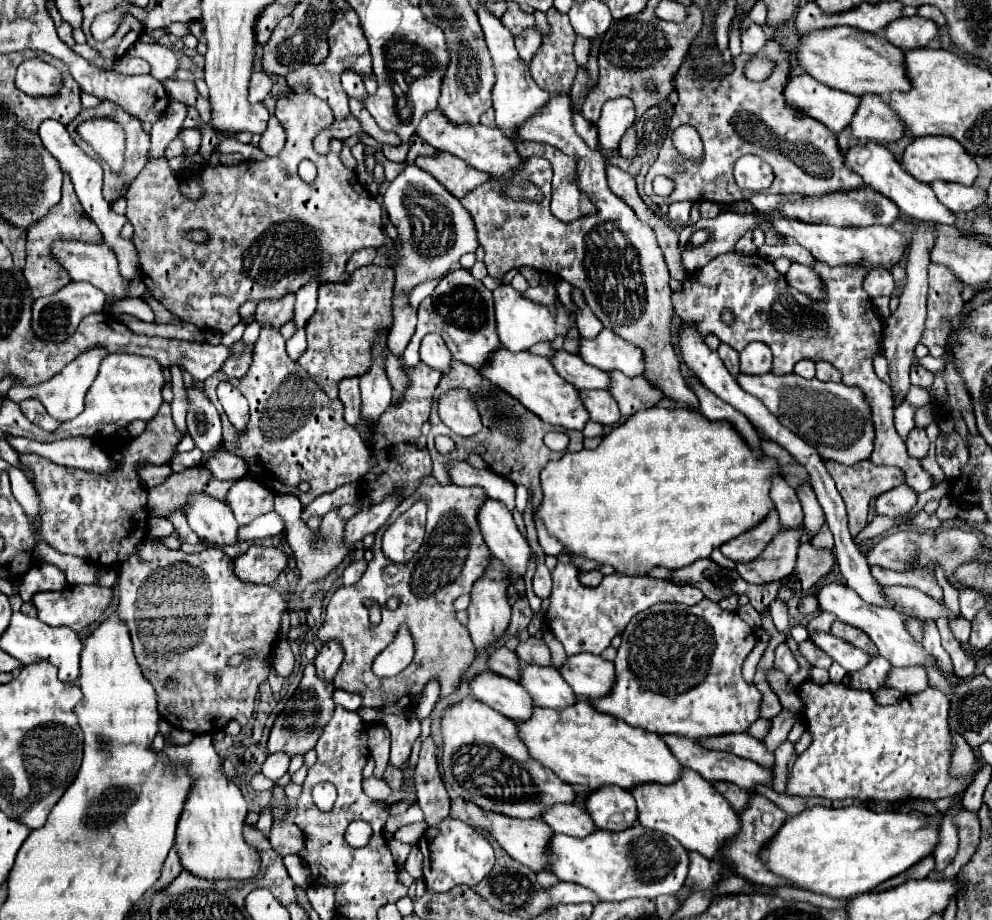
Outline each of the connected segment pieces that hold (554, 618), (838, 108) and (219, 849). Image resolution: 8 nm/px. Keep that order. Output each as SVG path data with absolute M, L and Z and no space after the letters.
M557 561L557 567L551 571L553 577L553 593L551 593L551 607L547 611L549 629L557 641L563 643L567 655L575 653L593 653L601 655L611 645L611 639L627 627L633 615L653 607L655 603L683 603L683 605L697 605L703 599L693 585L675 585L663 579L651 577L629 577L623 573L607 575L597 587L585 587L577 579L577 569L573 565L565 565Z
M809 75L791 77L785 87L787 105L807 113L809 117L827 125L833 133L849 127L861 97L831 89Z
M197 735L193 743L179 747L167 741L165 753L171 761L189 761L193 789L187 797L183 817L177 823L175 849L185 871L199 879L237 879L247 881L259 873L259 851L245 843L243 823L247 817L247 803L241 789L223 773L223 763L213 749L211 735Z

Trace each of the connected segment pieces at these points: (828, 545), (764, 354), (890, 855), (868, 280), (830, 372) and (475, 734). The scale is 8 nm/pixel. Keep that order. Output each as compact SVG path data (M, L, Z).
M825 523L823 529L819 531L819 537L815 537L815 541L811 541L811 545L813 545L815 549L829 549L829 551L833 549L833 535L831 535L827 523Z
M749 343L741 351L741 373L765 375L771 371L771 349L761 343Z
M817 805L805 809L795 817L787 817L779 833L761 851L761 859L775 875L785 877L799 889L807 889L829 897L853 897L859 893L867 893L875 889L879 883L907 871L915 863L931 855L935 851L935 845L939 845L939 823L931 819L919 819L917 815L895 811L875 813L867 807L855 805L843 809L827 809Z
M875 269L875 273L869 273L865 277L865 281L863 281L863 289L867 291L867 295L871 299L881 297L881 295L891 297L893 295L893 289L895 289L893 285L895 285L893 283L893 277L885 269Z
M817 363L817 375L819 381L841 381L841 373L831 365L831 363Z
M465 699L447 709L441 729L445 741L441 759L443 777L465 801L515 819L541 817L555 803L575 803L575 789L529 755L519 737L517 723L499 711L475 699Z

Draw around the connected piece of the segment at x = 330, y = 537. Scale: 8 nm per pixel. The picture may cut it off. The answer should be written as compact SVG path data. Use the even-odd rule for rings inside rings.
M275 495L274 511L277 511L283 519L285 519L285 529L287 529L287 543L291 547L291 557L295 559L295 567L299 571L299 579L301 585L309 585L315 581L325 579L333 569L337 569L343 559L349 555L351 549L347 549L347 545L343 545L343 533L345 533L345 521L339 515L339 507L333 507L329 511L329 515L325 515L321 519L321 529L317 533L317 537L313 535L313 531L301 521L301 512L303 505L299 499L293 495Z

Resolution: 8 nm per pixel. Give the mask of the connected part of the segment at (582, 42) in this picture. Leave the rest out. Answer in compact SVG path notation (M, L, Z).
M577 37L575 41L575 61L585 67L589 61L589 51L591 51L591 41L587 41L585 37Z

